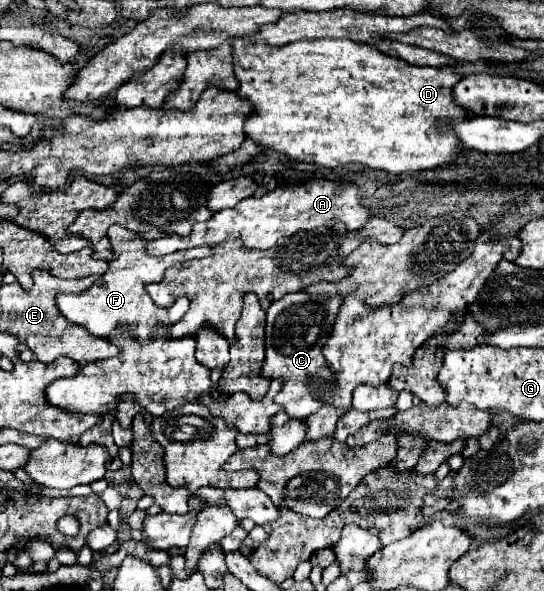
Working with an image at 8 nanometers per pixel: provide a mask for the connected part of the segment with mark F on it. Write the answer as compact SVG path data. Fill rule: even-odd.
M118 224L110 226L108 238L112 242L112 250L118 254L118 258L110 262L108 272L102 274L94 282L94 286L90 290L86 290L84 294L58 294L56 306L70 322L84 326L88 332L92 332L96 336L108 338L116 328L122 328L122 330L130 330L140 342L146 344L154 326L162 324L171 327L180 321L188 311L187 299L177 299L169 309L164 309L156 306L146 292L148 282L154 282L154 280L160 282L166 268L174 266L176 262L184 262L184 251L165 256L152 256L146 250L148 240L144 240L142 236L138 236L132 230L118 226Z

